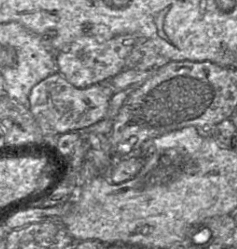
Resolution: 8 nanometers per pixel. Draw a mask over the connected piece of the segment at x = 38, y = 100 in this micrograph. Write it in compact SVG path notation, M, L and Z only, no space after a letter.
M56 72L36 84L29 94L29 110L43 135L52 141L64 133L89 127L106 117L114 92L108 83L77 88Z

